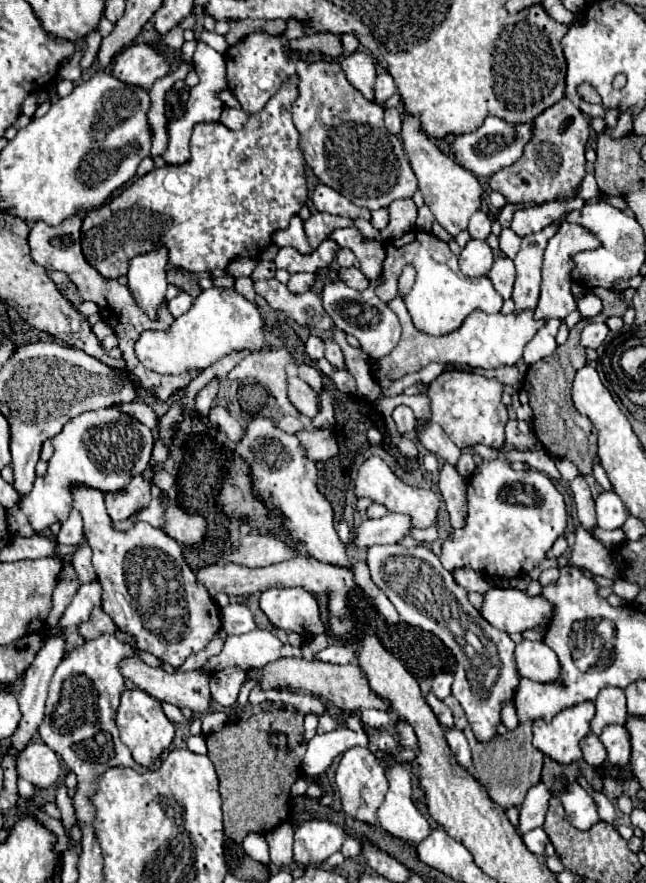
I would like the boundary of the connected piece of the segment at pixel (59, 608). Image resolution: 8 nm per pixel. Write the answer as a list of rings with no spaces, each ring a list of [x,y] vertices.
[[[66,562],[64,568],[62,568],[62,574],[60,574],[60,580],[58,580],[58,584],[56,584],[56,588],[54,588],[54,594],[52,594],[54,606],[52,606],[50,614],[48,614],[46,626],[56,626],[56,624],[58,624],[58,618],[64,614],[66,606],[72,602],[78,586],[80,586],[78,576],[76,576],[74,568]]]

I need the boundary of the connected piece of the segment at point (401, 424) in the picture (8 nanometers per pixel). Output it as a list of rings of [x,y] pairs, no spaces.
[[[405,405],[396,407],[392,413],[392,418],[394,418],[396,428],[398,428],[400,434],[408,434],[408,432],[412,432],[416,428],[414,413]]]

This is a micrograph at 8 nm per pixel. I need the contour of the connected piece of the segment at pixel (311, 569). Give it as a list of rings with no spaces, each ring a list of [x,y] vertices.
[[[298,554],[296,558],[288,562],[266,566],[266,568],[254,568],[254,570],[246,566],[234,566],[234,564],[228,564],[228,566],[214,564],[214,566],[206,566],[198,570],[196,578],[198,578],[198,584],[202,584],[210,596],[216,596],[218,592],[224,592],[228,596],[250,596],[270,588],[294,588],[294,586],[300,586],[312,594],[326,592],[330,596],[330,602],[328,602],[330,632],[340,638],[348,638],[350,634],[354,634],[354,618],[350,618],[350,604],[348,604],[348,594],[352,590],[358,592],[358,586],[354,586],[354,572],[346,568],[338,568],[338,566],[326,566],[324,562],[318,562],[310,558],[308,554]]]

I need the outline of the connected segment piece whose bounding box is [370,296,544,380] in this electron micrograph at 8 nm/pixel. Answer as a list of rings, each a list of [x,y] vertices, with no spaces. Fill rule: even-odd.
[[[396,296],[388,304],[400,318],[402,324],[402,338],[398,346],[384,358],[372,360],[372,378],[374,380],[398,380],[404,374],[418,372],[430,362],[438,364],[470,364],[470,366],[480,366],[480,368],[500,368],[500,366],[510,366],[522,360],[522,350],[524,346],[534,338],[540,326],[544,326],[544,320],[536,320],[532,316],[532,310],[526,310],[518,316],[514,314],[486,314],[486,312],[470,312],[468,318],[462,322],[462,326],[450,334],[444,336],[430,336],[422,334],[420,330],[414,328],[410,314],[406,312],[406,304],[402,296]]]

